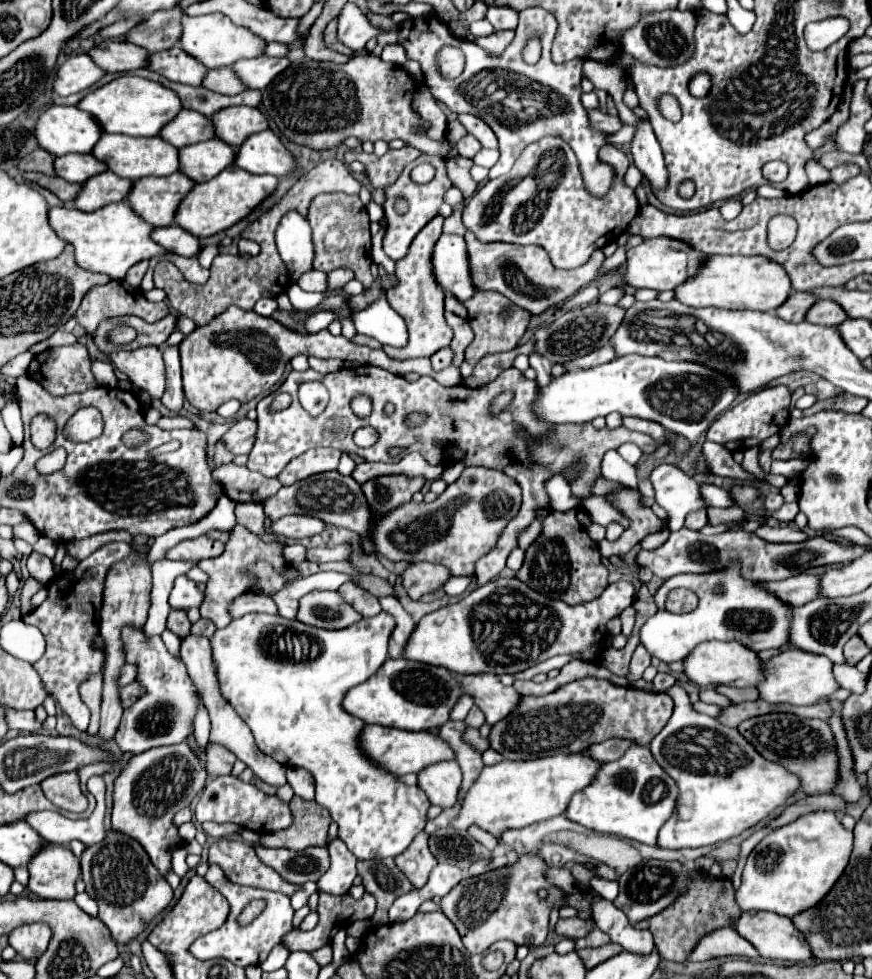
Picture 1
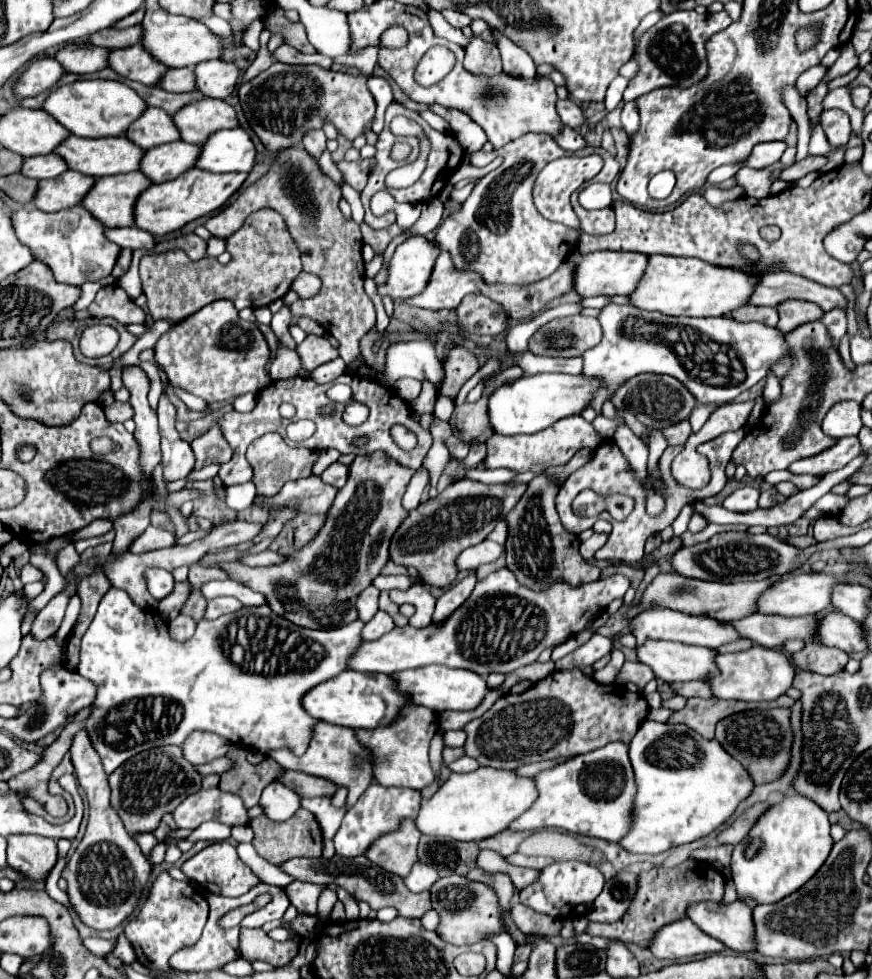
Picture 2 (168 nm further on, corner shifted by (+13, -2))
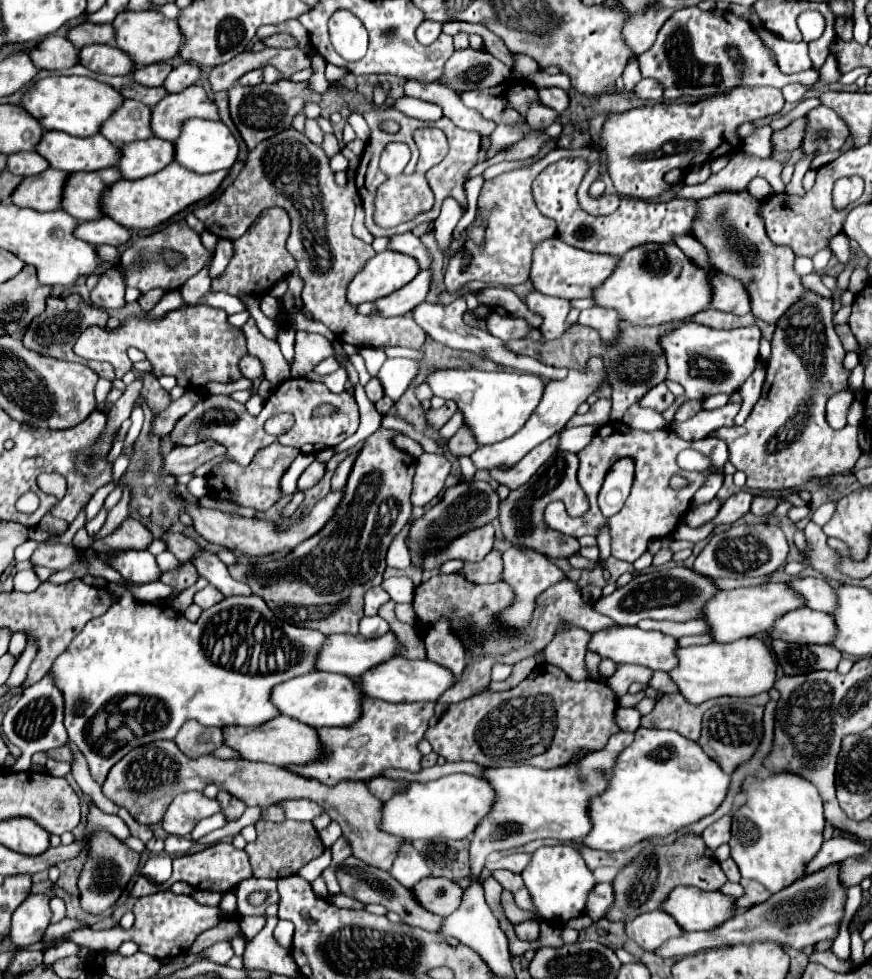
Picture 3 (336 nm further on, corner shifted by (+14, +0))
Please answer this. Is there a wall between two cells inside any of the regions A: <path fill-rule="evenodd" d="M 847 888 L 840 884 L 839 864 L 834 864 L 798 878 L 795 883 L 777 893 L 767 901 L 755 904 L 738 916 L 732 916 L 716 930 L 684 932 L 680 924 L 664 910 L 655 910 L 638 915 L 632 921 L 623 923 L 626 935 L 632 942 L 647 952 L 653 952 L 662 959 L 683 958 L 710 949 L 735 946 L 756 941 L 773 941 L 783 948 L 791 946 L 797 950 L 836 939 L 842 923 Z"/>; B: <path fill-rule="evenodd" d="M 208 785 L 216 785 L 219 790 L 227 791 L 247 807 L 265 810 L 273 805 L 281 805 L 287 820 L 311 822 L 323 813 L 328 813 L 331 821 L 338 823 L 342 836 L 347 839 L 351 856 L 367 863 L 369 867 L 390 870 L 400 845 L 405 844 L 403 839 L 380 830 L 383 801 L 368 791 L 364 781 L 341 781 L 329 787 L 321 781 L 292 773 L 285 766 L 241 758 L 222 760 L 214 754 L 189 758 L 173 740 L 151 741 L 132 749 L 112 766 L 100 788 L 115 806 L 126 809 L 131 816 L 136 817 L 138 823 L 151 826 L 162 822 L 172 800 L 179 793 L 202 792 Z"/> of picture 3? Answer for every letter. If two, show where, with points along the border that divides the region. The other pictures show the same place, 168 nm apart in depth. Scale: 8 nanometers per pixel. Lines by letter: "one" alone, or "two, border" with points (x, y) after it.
A: two, border (684, 932), (679, 936), (668, 938), (653, 952)
B: two, border (278, 804), (284, 800), (308, 798), (318, 803), (325, 812)

